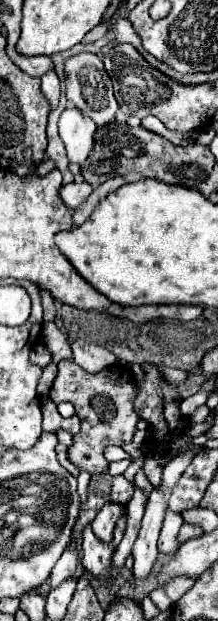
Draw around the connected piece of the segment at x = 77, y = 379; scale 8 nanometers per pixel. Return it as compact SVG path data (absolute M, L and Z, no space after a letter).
M62 360L58 364L58 374L50 388L50 400L56 404L72 402L76 408L76 414L82 420L82 428L74 436L72 448L68 448L68 458L72 464L76 464L78 468L82 468L90 474L102 474L108 470L108 460L104 458L104 448L108 444L124 446L124 444L132 442L136 422L140 420L132 408L134 392L136 392L136 382L126 364L108 366L108 368L100 370L98 374L88 374L74 360Z

